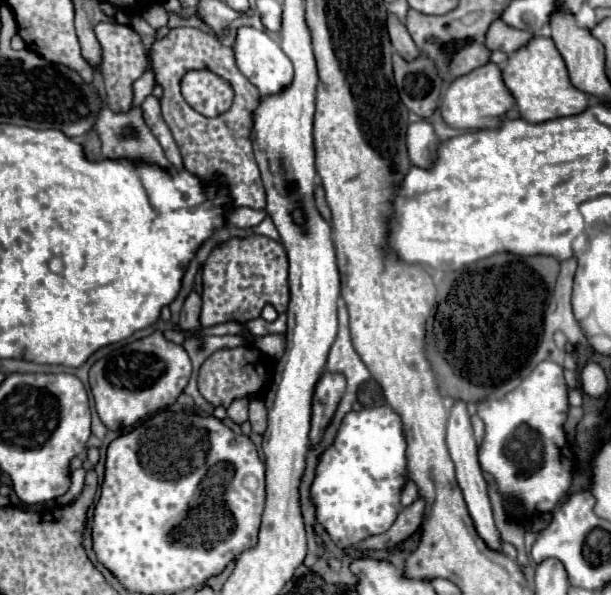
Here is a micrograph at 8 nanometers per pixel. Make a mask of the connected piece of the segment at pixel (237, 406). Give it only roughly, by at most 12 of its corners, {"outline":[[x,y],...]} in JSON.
{"outline":[[251,396],[235,398],[227,408],[233,422],[247,420]]}

